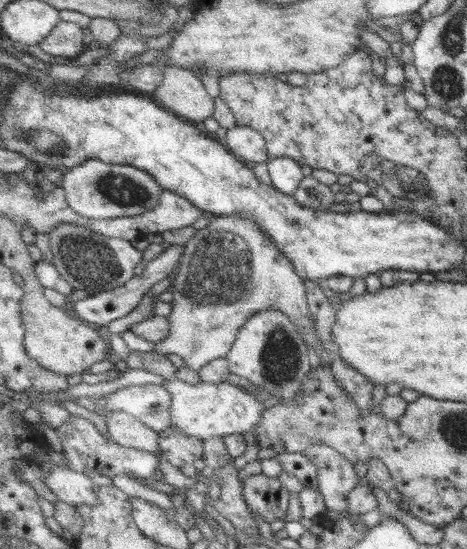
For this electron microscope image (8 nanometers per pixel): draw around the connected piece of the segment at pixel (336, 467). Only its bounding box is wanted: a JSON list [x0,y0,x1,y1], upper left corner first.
[304,443,368,513]

